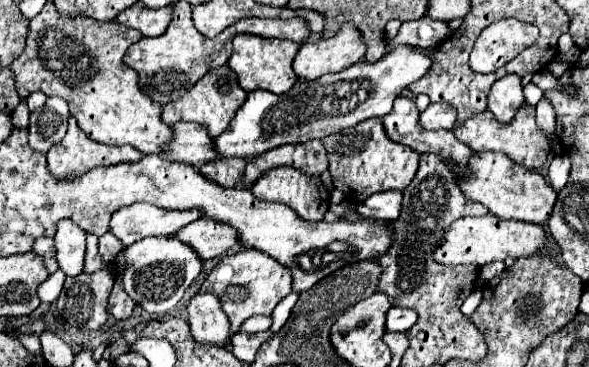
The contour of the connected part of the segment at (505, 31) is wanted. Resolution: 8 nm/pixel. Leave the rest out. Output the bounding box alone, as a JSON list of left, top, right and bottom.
[471,19,539,73]

